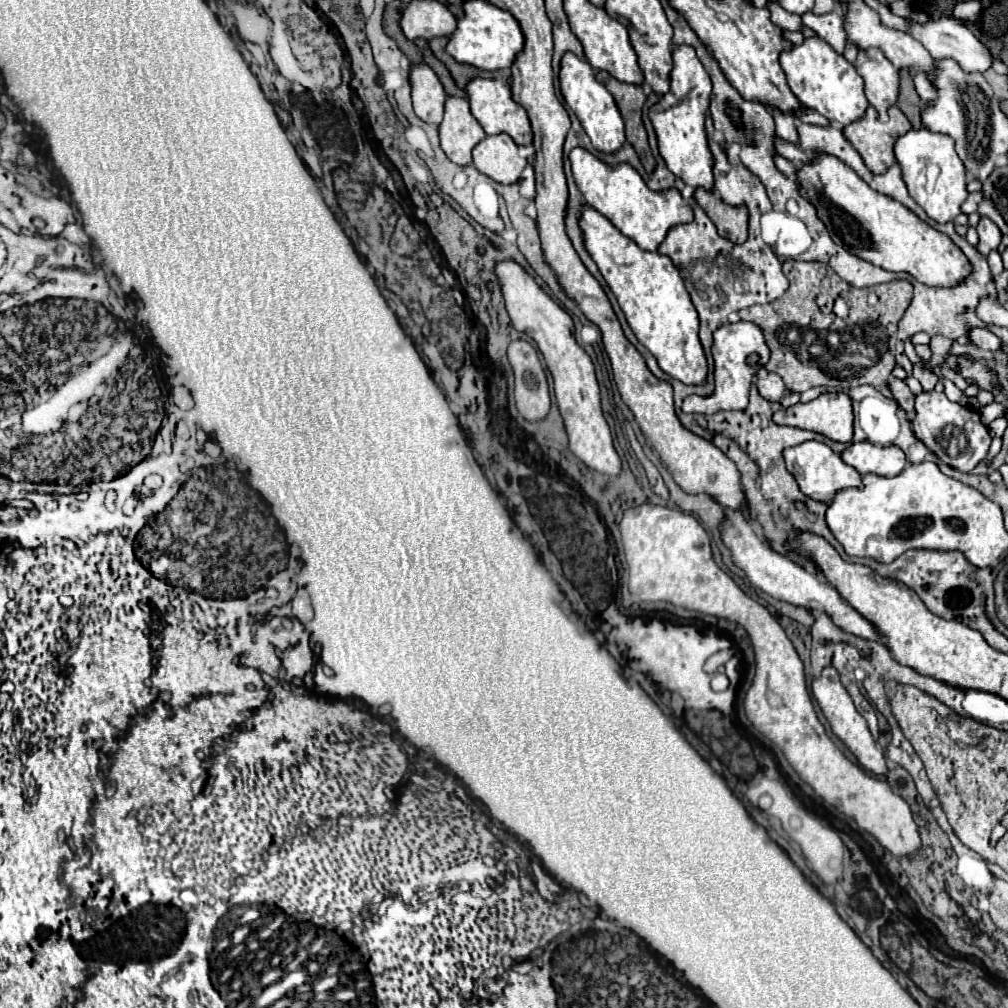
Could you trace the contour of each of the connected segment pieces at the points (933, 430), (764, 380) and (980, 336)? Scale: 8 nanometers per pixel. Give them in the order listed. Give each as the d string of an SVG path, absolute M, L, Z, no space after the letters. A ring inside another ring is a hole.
M921 392L915 396L915 418L911 420L915 436L947 464L959 468L961 472L971 472L981 460L985 460L991 436L987 428L979 422L979 414L971 408L961 408L951 402L945 392Z
M761 370L757 374L757 390L759 390L759 394L765 400L779 400L779 398L783 398L783 394L785 394L787 388L785 388L785 384L783 384L783 380L781 380L779 374Z
M975 326L975 328L969 328L969 340L971 340L971 344L975 344L975 346L979 346L979 348L983 348L983 350L991 350L991 352L995 352L995 350L999 350L999 346L1001 346L1001 340L989 330L989 328L981 328L981 326Z

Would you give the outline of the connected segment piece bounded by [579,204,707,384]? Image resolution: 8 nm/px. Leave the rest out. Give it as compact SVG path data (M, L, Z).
M589 204L581 206L579 228L583 232L585 250L615 294L637 340L657 358L661 370L671 378L683 384L703 384L707 378L707 360L697 336L699 318L673 260L659 252L641 250Z

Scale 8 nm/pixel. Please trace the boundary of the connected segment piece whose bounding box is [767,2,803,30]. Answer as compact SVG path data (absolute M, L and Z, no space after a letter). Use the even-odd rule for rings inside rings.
M769 2L767 8L769 8L769 12L771 12L771 20L773 20L775 24L779 24L779 28L783 28L783 30L801 30L801 28L803 28L801 18L799 18L797 14L791 14L791 12L783 10L783 8L777 6L775 2Z

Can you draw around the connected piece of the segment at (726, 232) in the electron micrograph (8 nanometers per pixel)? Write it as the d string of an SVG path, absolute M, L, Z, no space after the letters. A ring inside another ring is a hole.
M697 188L695 190L697 204L705 210L705 214L715 224L717 232L723 238L729 238L735 244L747 240L747 208L745 206L731 206L717 198L711 190Z

